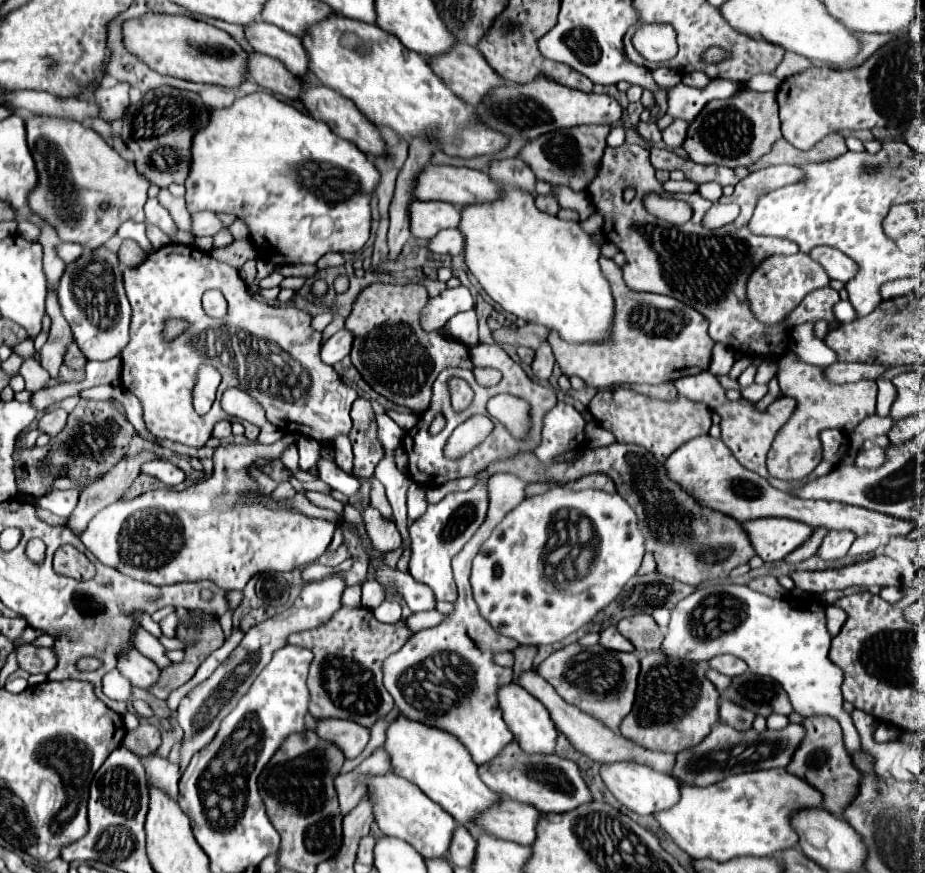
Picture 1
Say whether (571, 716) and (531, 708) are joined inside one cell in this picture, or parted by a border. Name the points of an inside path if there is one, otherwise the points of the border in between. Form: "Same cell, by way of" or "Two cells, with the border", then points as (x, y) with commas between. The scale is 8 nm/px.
Two cells, with the border (518, 684), (545, 705), (560, 734)

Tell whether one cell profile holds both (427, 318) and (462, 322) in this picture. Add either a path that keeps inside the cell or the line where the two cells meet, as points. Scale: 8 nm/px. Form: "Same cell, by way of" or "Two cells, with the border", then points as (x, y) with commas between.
Two cells, with the border (444, 328), (445, 323), (452, 316), (474, 309)

